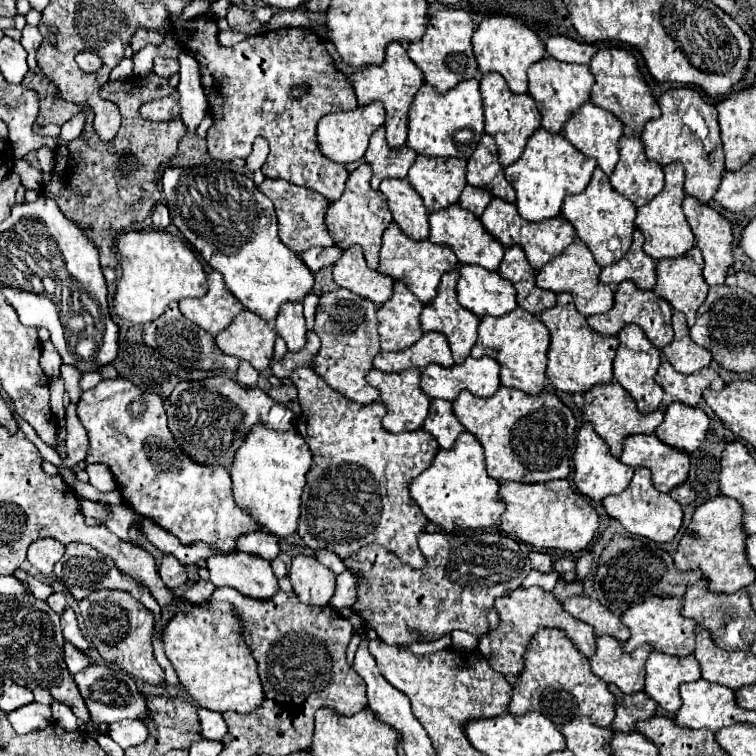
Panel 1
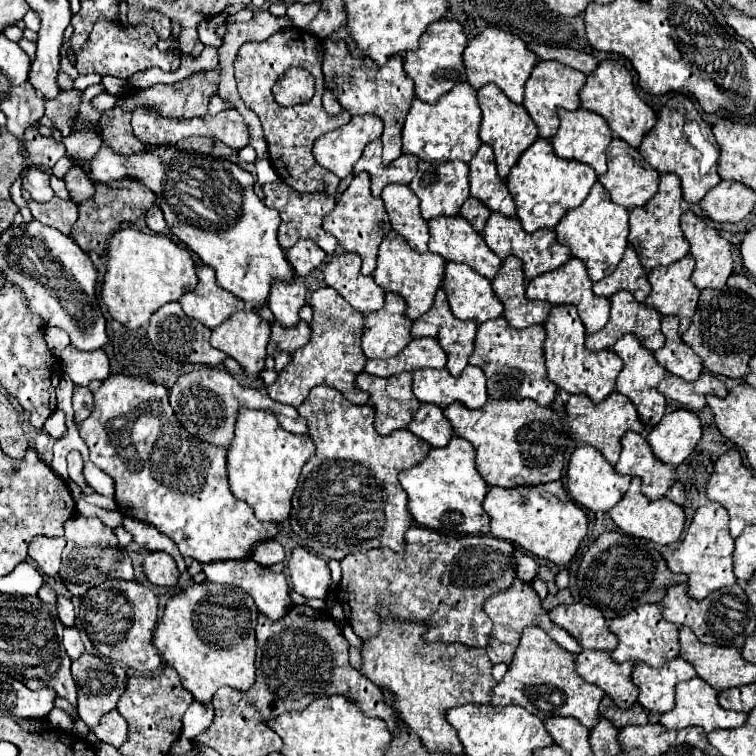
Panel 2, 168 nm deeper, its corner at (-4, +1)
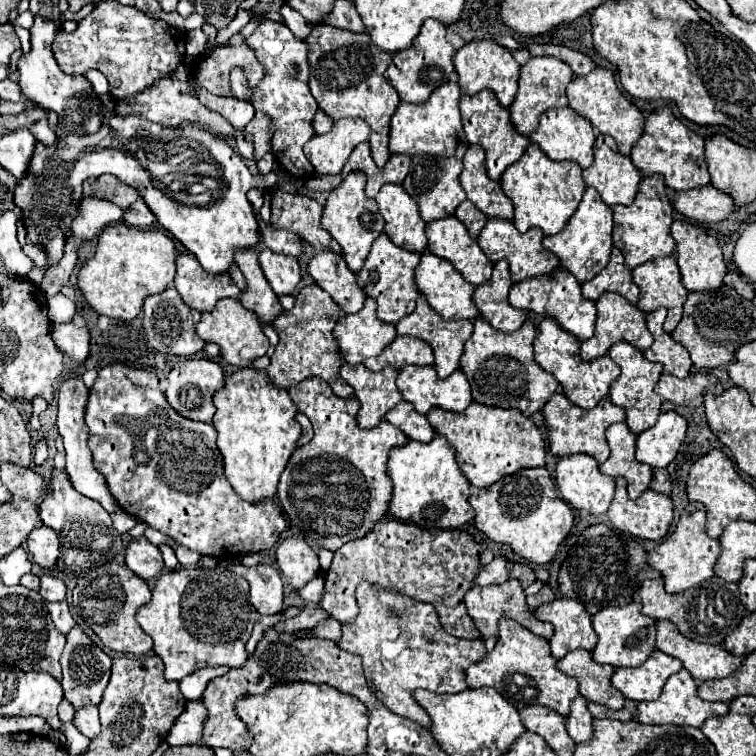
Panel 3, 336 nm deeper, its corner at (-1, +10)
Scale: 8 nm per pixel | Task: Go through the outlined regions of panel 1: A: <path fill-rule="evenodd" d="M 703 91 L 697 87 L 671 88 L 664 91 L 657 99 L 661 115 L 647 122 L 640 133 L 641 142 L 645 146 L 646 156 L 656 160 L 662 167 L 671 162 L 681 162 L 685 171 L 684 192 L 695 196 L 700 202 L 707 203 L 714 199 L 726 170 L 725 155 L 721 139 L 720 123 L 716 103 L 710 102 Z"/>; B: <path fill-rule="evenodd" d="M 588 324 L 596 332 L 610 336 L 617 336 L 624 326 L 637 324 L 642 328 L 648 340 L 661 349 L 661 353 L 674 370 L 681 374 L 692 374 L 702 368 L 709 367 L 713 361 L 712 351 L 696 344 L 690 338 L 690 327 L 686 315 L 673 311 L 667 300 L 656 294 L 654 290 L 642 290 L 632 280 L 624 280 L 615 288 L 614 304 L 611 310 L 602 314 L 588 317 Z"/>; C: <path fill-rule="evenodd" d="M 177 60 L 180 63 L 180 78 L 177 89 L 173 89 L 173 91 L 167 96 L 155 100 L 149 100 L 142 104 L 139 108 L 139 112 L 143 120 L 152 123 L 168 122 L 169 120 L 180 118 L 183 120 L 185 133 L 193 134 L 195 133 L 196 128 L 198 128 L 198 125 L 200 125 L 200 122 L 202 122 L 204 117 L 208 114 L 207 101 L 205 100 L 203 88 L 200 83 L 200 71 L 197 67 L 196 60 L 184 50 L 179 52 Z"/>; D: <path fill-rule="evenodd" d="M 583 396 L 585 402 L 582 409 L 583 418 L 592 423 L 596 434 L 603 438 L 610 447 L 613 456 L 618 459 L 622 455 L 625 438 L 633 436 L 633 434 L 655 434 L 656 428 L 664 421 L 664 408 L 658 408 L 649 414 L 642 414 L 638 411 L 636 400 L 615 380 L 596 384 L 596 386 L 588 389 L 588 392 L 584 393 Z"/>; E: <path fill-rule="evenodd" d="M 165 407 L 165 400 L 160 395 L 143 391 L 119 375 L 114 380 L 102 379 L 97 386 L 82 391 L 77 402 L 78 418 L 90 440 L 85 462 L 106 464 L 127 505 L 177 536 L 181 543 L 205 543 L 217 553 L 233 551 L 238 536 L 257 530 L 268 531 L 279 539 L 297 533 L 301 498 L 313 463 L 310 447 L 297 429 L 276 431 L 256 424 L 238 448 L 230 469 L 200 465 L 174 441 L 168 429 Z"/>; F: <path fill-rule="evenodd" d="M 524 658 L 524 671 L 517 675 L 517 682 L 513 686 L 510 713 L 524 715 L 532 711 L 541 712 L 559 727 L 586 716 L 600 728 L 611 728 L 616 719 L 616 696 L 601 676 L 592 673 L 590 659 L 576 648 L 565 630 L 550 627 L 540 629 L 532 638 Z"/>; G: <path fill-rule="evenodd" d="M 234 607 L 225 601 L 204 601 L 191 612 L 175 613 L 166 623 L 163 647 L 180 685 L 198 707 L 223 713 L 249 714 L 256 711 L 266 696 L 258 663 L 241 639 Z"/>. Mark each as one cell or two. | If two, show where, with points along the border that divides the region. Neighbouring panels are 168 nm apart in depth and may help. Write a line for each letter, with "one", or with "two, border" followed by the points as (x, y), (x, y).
A: one
B: two, border (673, 311), (670, 319), (673, 337), (661, 349)
C: two, border (177, 88), (180, 97), (180, 117)
D: one
E: two, border (229, 469), (228, 475), (232, 484), (235, 504), (244, 510), (261, 528)
F: one
G: one

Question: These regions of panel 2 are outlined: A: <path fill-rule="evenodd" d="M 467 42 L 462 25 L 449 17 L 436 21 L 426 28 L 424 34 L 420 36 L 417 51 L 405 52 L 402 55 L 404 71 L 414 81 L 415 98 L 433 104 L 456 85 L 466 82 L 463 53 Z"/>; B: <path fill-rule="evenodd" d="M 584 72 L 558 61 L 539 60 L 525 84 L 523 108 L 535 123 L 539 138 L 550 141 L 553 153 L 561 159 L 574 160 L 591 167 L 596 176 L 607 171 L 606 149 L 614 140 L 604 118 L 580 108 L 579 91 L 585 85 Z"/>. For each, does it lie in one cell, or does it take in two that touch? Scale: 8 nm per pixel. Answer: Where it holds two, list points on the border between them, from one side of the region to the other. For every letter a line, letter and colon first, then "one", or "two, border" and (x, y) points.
A: one
B: two, border (579, 108), (574, 110), (561, 109), (558, 112), (559, 123), (553, 135), (548, 139)

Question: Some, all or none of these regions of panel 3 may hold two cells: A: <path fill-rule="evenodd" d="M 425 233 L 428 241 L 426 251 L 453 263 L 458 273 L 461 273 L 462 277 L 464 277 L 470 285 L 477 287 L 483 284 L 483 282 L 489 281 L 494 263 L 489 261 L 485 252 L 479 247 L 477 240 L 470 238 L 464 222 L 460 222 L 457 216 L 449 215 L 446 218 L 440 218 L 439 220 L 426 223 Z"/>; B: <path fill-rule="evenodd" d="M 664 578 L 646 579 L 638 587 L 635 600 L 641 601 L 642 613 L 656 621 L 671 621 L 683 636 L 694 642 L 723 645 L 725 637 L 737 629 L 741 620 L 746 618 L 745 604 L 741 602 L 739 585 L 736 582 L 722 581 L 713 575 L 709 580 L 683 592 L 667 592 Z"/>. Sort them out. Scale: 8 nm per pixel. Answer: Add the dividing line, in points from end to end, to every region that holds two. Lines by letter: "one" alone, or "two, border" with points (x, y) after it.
A: one
B: one

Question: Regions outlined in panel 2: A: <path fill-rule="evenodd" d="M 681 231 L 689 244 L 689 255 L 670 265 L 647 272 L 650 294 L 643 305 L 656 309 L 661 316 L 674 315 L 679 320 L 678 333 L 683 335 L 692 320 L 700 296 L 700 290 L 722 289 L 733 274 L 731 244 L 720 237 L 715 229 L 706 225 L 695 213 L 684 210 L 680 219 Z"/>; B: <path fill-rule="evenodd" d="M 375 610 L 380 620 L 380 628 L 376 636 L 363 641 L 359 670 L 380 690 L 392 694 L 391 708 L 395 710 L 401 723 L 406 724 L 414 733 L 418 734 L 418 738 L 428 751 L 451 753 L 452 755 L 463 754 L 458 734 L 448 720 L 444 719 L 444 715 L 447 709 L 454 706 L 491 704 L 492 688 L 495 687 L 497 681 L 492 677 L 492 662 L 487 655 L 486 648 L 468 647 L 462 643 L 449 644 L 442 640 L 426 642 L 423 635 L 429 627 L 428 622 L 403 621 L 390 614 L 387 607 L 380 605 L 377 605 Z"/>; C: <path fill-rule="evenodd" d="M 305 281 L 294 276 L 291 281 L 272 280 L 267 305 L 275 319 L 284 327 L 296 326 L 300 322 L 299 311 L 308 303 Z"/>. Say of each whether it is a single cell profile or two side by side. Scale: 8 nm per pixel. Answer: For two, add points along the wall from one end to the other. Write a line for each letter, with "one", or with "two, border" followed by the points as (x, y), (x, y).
A: two, border (689, 253), (694, 263), (689, 278), (699, 290)
B: one
C: one

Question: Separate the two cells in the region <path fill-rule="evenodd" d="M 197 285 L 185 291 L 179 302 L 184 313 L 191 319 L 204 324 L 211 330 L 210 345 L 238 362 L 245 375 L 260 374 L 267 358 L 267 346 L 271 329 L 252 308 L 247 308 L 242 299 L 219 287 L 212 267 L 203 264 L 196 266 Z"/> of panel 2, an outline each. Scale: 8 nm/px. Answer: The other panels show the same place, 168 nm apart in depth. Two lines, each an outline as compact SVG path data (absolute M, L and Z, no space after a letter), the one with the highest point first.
M196 266L197 285L185 291L179 302L184 313L204 324L210 330L227 321L236 311L245 310L246 304L236 295L219 287L212 267Z
M252 308L236 311L227 321L211 329L210 345L222 351L226 356L238 362L245 375L260 374L265 366L267 358L267 346L270 341L271 329L261 316Z

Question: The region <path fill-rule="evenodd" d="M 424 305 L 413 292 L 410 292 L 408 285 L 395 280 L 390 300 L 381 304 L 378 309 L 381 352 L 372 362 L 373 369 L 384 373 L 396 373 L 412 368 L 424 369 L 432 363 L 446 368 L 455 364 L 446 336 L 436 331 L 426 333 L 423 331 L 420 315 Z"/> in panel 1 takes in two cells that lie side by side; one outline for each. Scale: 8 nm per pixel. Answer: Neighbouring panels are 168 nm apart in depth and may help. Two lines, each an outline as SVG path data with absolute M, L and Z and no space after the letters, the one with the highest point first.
M395 280L390 300L378 309L381 350L393 352L416 344L425 334L420 323L424 305L408 285Z
M436 331L426 332L416 344L404 350L381 350L375 356L372 365L373 369L384 373L396 373L412 368L424 369L432 363L446 368L455 364L448 339Z

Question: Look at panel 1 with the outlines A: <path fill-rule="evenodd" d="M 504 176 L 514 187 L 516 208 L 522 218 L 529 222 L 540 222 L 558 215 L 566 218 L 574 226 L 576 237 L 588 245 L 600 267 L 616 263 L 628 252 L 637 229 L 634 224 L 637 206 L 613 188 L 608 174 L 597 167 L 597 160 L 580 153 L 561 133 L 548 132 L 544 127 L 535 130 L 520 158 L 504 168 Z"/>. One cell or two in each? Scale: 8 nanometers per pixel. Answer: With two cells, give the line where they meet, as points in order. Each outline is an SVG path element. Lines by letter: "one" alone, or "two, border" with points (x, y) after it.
A: two, border (597, 167), (581, 191), (569, 193), (563, 198), (561, 214)

